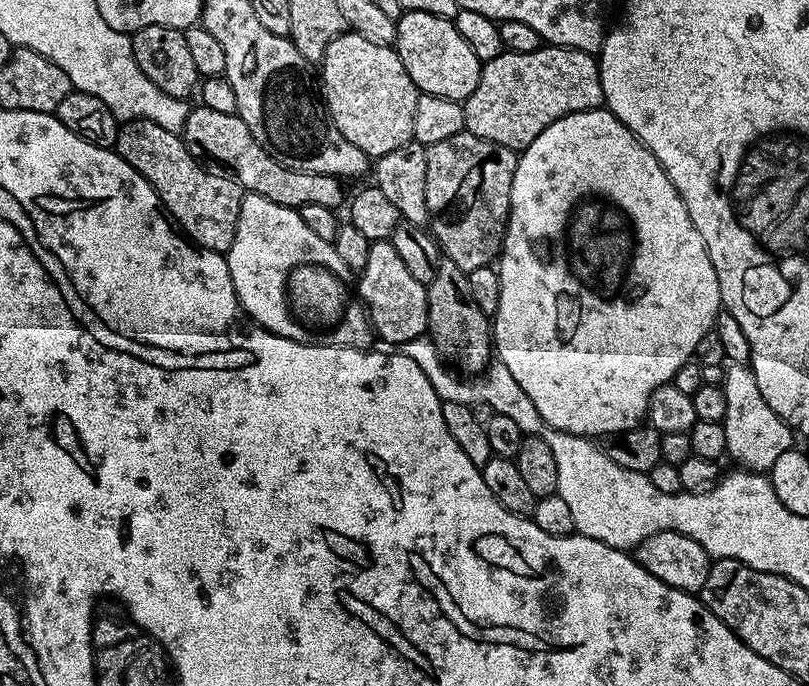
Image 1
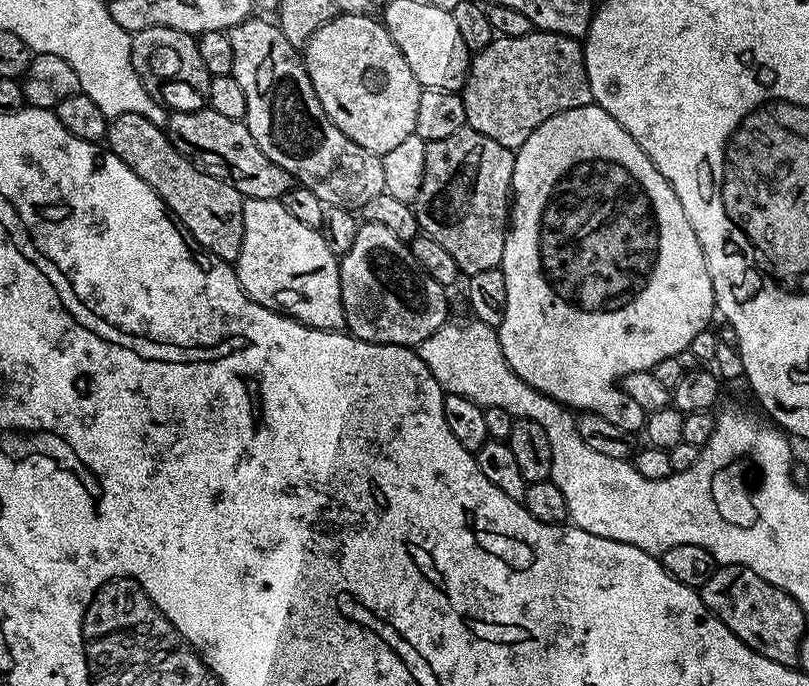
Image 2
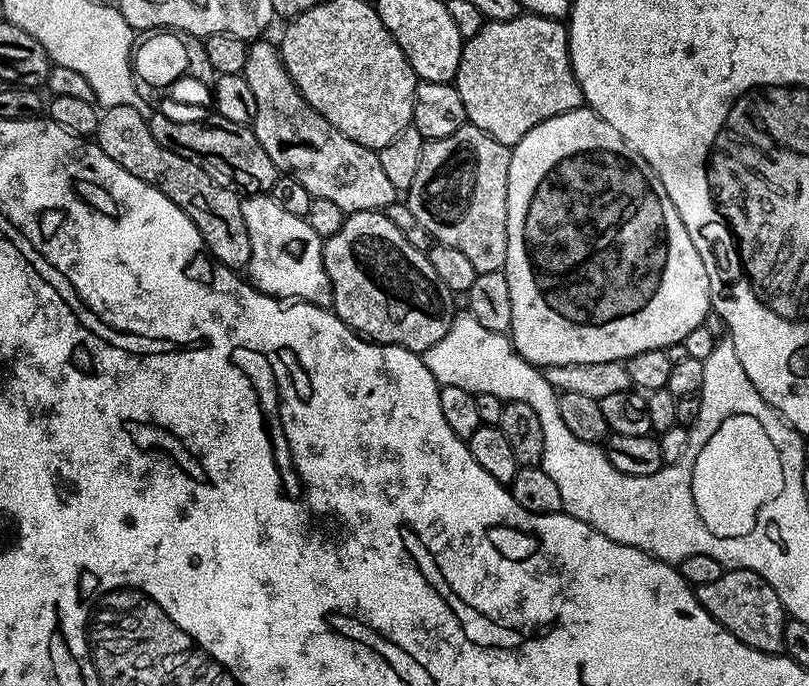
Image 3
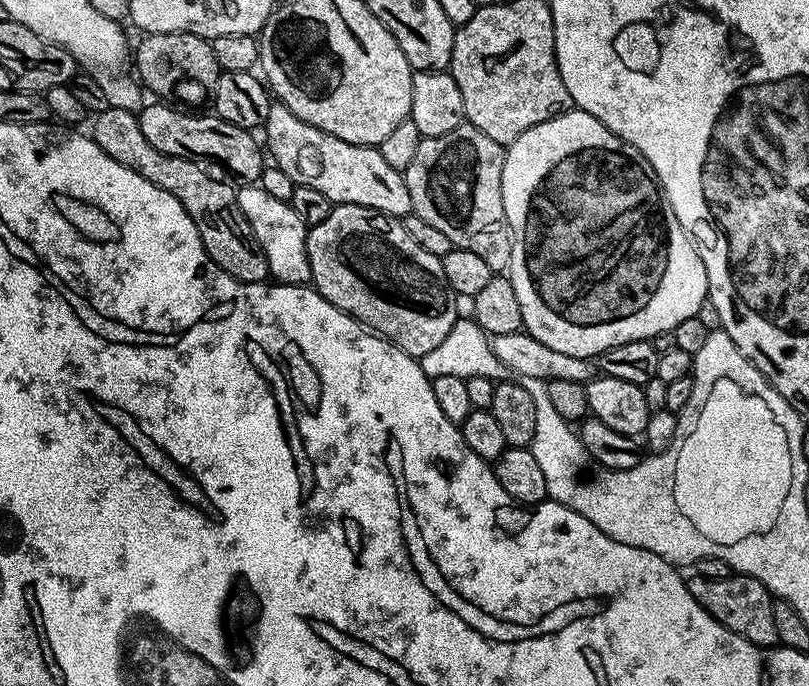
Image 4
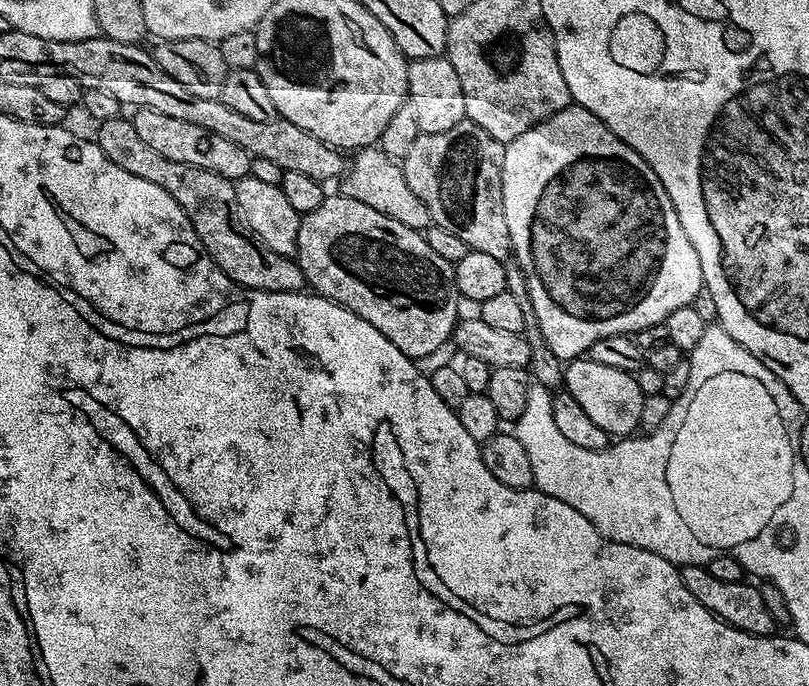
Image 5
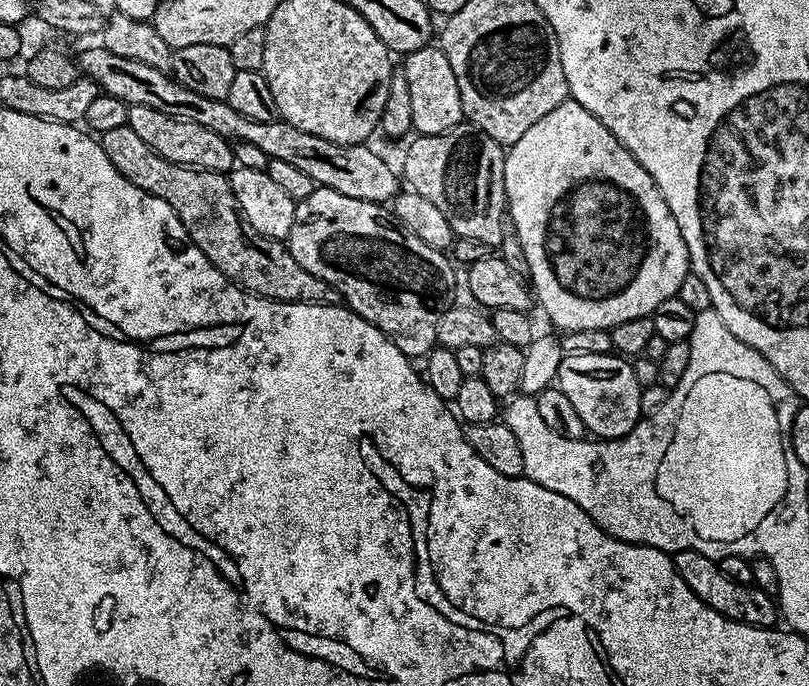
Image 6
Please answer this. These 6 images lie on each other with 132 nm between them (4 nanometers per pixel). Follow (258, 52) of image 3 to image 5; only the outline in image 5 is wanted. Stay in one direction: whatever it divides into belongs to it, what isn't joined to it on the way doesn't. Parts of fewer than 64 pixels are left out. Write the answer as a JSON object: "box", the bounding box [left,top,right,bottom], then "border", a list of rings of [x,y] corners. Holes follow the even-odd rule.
{"box":[342,147,432,230],"border":[[[379,147],[361,148],[351,157],[350,167],[342,180],[343,184],[343,195],[358,202],[366,202],[366,206],[378,210],[378,214],[386,214],[402,222],[402,226],[423,230],[432,223],[430,210],[426,210],[422,198],[418,198],[418,194],[410,190],[410,182],[406,182],[403,167],[381,152]]]}

